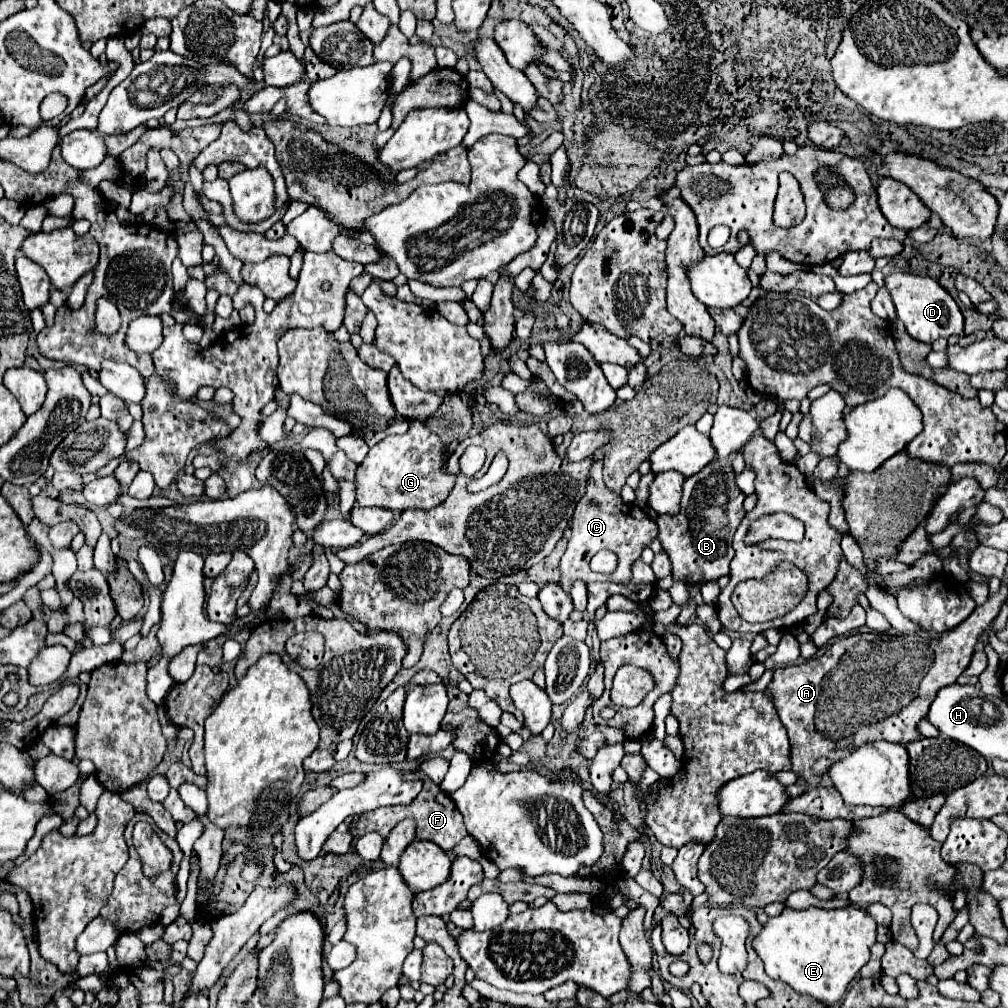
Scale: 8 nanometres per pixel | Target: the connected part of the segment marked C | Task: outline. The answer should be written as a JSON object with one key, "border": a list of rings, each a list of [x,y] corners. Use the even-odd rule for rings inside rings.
{"border":[[[597,459],[595,467],[591,469],[591,479],[589,479],[589,485],[587,485],[587,493],[577,503],[575,513],[573,513],[571,539],[569,539],[567,551],[563,553],[563,557],[559,561],[559,569],[561,569],[561,581],[559,581],[559,585],[563,587],[565,593],[571,591],[571,587],[573,587],[575,581],[583,581],[583,583],[593,583],[593,581],[629,583],[631,581],[631,567],[633,567],[633,563],[641,557],[643,549],[649,547],[649,543],[659,537],[657,523],[651,521],[643,509],[639,509],[637,505],[625,505],[623,499],[621,499],[621,495],[615,493],[615,491],[611,491],[605,485],[605,481],[601,477],[601,465],[603,465],[603,461]],[[601,549],[611,549],[619,557],[619,567],[609,577],[593,573],[589,569],[591,557],[597,551],[601,551]]]}

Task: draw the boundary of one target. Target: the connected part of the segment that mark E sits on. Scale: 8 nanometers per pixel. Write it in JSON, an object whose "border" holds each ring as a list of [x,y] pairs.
{"border":[[[785,907],[785,911],[779,917],[771,917],[769,923],[763,925],[761,935],[753,939],[753,949],[763,959],[765,973],[771,979],[785,981],[797,993],[811,995],[817,1001],[825,1003],[827,1007],[833,1007],[843,997],[847,985],[855,979],[859,969],[869,961],[869,947],[875,941],[877,941],[877,923],[859,907],[847,907],[847,909],[809,907],[803,911]]]}

